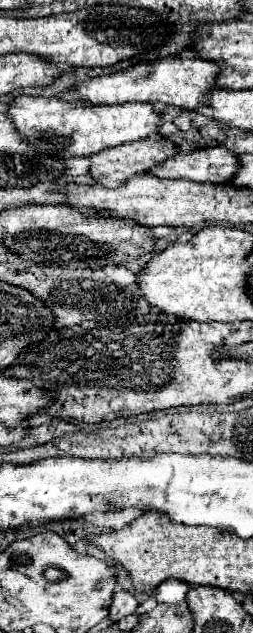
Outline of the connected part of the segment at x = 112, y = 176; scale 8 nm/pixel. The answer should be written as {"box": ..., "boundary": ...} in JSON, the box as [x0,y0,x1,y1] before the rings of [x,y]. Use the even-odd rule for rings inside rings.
{"box":[90,137,178,189],"boundary":[[[150,137],[150,139],[142,139],[142,141],[118,145],[114,149],[106,149],[102,153],[96,153],[94,157],[90,157],[90,161],[92,161],[90,173],[92,173],[92,177],[94,177],[94,181],[98,185],[108,187],[108,189],[116,189],[118,185],[126,183],[130,177],[148,173],[152,167],[164,163],[166,159],[174,157],[176,153],[178,153],[178,147],[170,139],[154,139],[154,137]]]}

